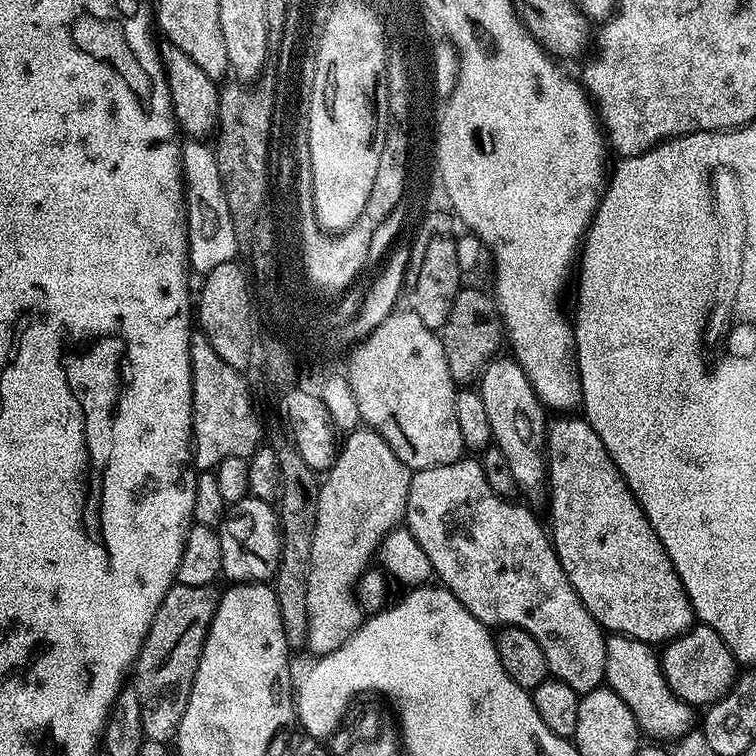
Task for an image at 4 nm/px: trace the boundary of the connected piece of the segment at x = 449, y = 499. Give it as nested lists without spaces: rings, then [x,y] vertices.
[[[472,458],[412,472],[404,520],[425,550],[435,579],[449,588],[454,598],[458,598],[458,602],[462,602],[462,606],[466,606],[466,610],[470,610],[470,614],[483,624],[526,630],[526,634],[542,646],[548,671],[555,679],[566,682],[566,686],[581,694],[601,687],[605,683],[606,633],[588,613],[574,586],[566,578],[551,535],[526,505],[515,504],[515,499],[497,496],[494,490],[490,490],[490,482],[486,482],[479,463],[468,459]]]

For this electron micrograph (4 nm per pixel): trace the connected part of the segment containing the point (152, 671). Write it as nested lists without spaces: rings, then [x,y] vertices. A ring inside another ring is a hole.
[[[175,583],[166,598],[162,598],[162,606],[158,606],[154,622],[150,622],[150,630],[134,665],[134,687],[138,706],[142,706],[142,730],[149,740],[165,745],[175,741],[182,714],[186,714],[186,706],[190,702],[208,627],[216,613],[217,599],[215,587]]]

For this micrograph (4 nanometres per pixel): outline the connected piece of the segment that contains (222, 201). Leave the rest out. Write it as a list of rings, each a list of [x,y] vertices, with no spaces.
[[[188,142],[180,149],[180,170],[184,181],[184,218],[188,222],[188,263],[191,271],[203,274],[214,270],[214,266],[222,266],[222,262],[236,260],[236,250],[241,247],[240,240],[235,234],[232,207],[228,205],[228,199],[222,186],[222,178],[218,170],[216,153],[204,142]]]

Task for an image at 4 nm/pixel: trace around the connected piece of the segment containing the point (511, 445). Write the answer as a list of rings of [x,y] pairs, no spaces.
[[[500,354],[488,361],[478,377],[478,391],[490,418],[490,430],[495,447],[506,454],[506,463],[514,473],[521,489],[536,488],[546,480],[546,441],[549,417],[544,417],[545,405],[534,390],[522,366],[508,354]]]

